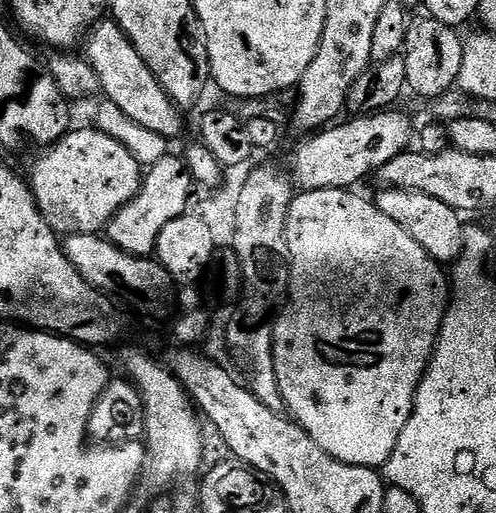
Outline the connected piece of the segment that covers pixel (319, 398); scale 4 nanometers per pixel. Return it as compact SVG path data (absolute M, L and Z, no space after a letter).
M309 189L300 192L291 203L289 244L291 246L289 300L281 316L276 320L273 330L275 370L281 395L285 399L290 416L333 459L346 465L360 465L366 469L378 470L386 466L387 460L393 455L397 439L401 439L401 431L405 431L405 423L409 423L411 418L415 396L419 384L423 382L423 374L431 364L435 345L439 341L439 330L443 328L443 318L449 304L448 274L447 277L443 274L444 266L433 260L425 251L425 247L421 247L421 243L417 243L417 239L413 239L413 235L405 231L405 227L393 223L393 219L382 213L374 200L366 201L351 189Z

